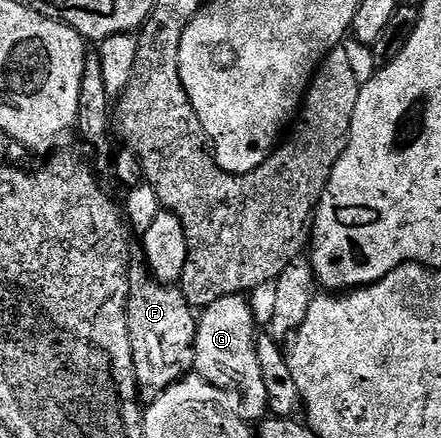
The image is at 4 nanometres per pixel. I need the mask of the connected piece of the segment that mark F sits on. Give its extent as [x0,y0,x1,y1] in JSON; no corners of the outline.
[129,275,198,403]

